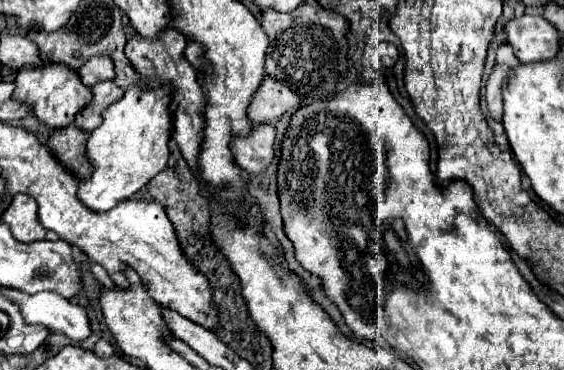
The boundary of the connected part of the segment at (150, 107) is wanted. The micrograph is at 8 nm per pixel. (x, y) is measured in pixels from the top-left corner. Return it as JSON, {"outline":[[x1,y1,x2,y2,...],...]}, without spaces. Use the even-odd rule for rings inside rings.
{"outline":[[166,86,160,90,130,88,118,102,102,112,102,124,90,134,86,144,86,160,94,170,78,188,78,200,86,208,94,212,108,212,118,202,132,198,164,170,170,140,168,104,170,88]]}

